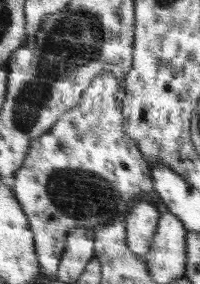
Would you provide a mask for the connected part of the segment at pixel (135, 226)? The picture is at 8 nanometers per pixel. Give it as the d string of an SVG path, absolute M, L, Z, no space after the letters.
M139 199L131 203L125 214L126 241L131 252L143 256L151 250L160 215L151 202Z

